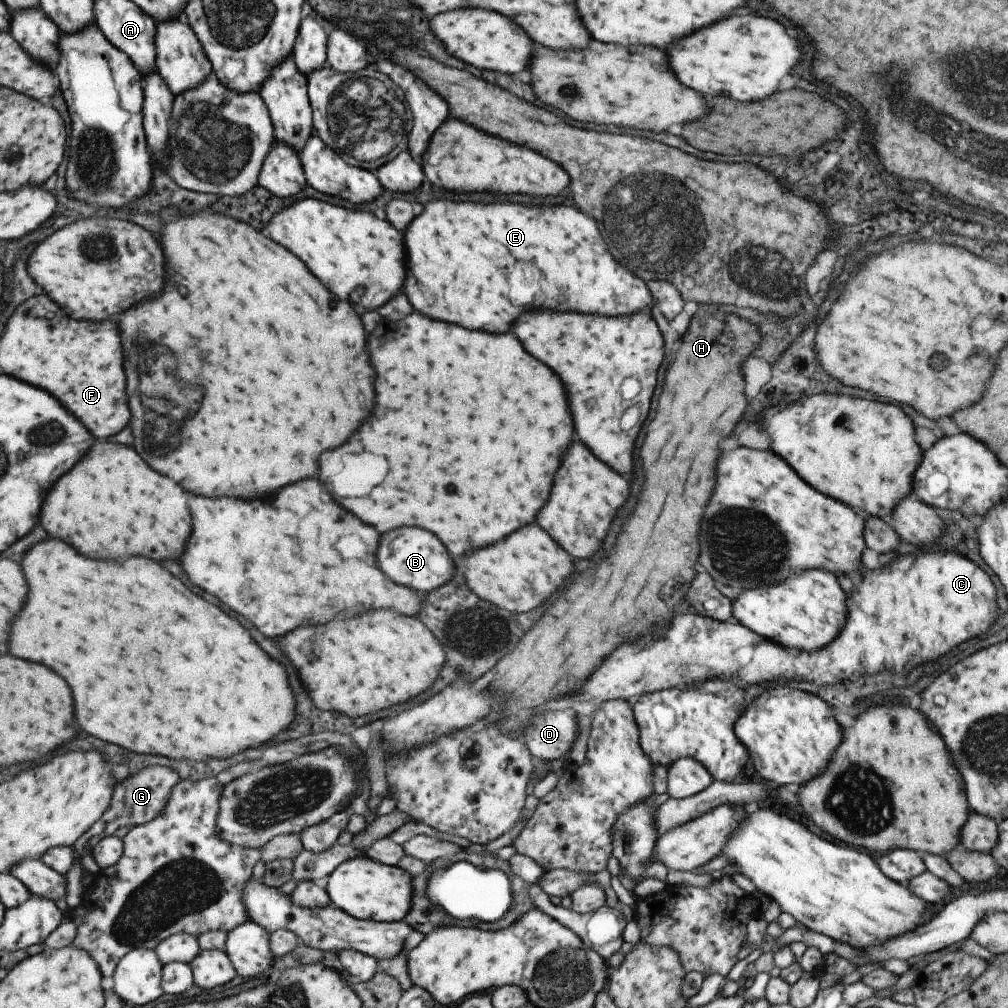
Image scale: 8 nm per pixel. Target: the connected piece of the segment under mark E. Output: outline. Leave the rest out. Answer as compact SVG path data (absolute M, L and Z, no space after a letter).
M427 202L419 216L403 232L405 280L403 294L413 310L459 324L469 330L507 332L509 324L525 308L549 308L559 312L591 312L603 316L648 311L653 298L646 282L625 270L606 249L595 221L577 208L521 206L507 202Z

